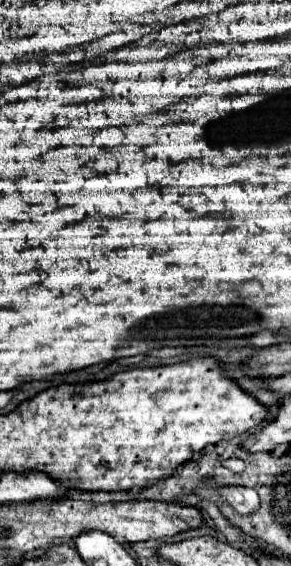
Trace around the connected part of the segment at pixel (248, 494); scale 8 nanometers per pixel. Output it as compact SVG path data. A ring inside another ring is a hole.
M221 486L219 496L241 516L253 514L259 510L259 496L253 488L245 488L245 486Z

